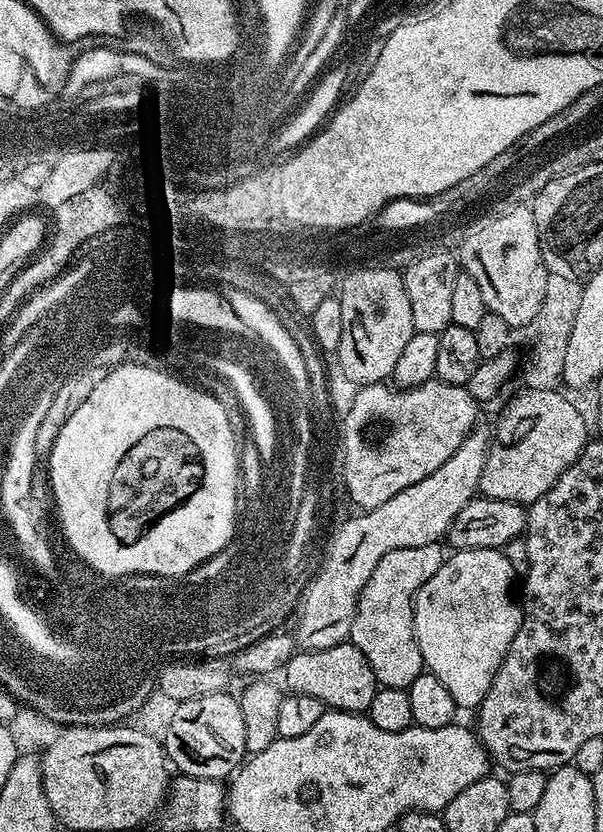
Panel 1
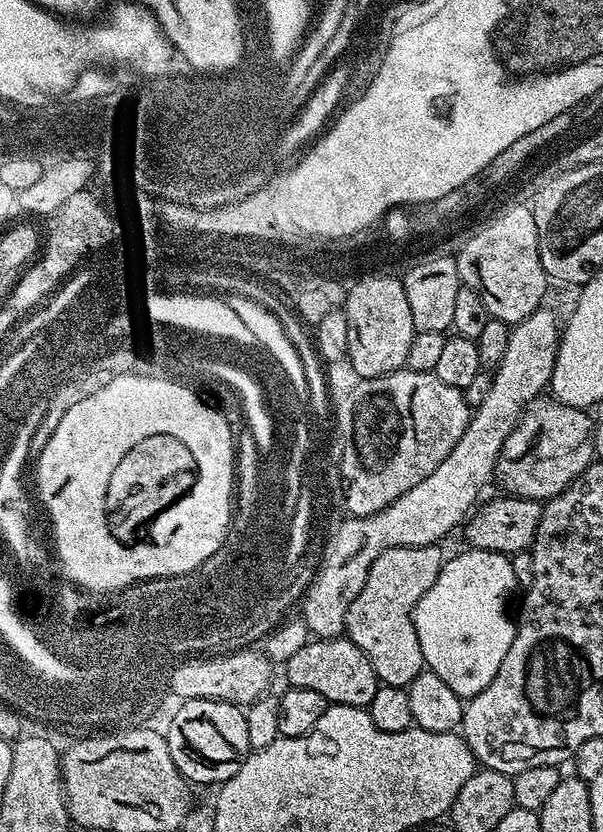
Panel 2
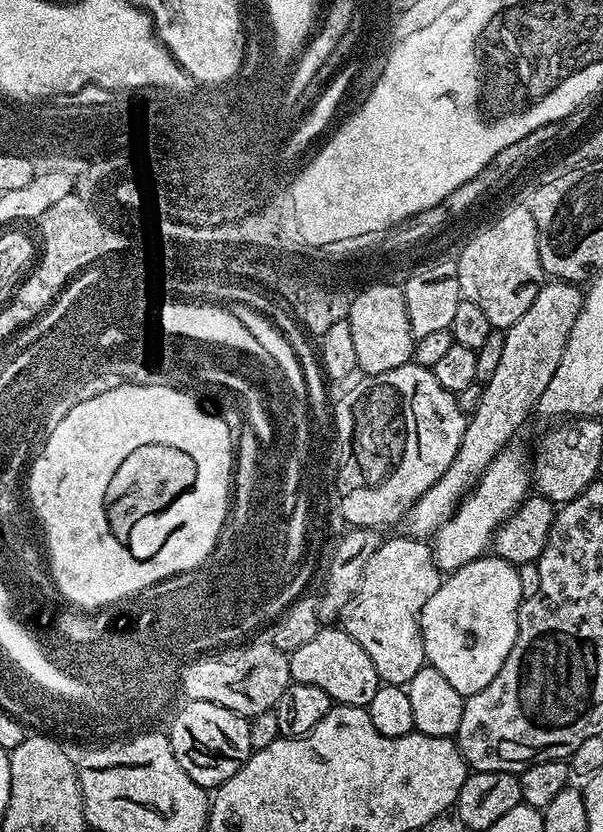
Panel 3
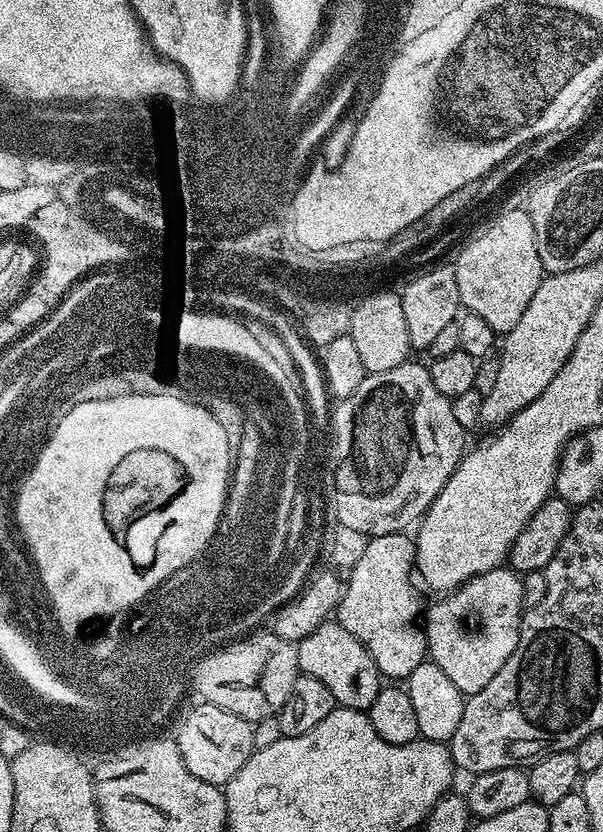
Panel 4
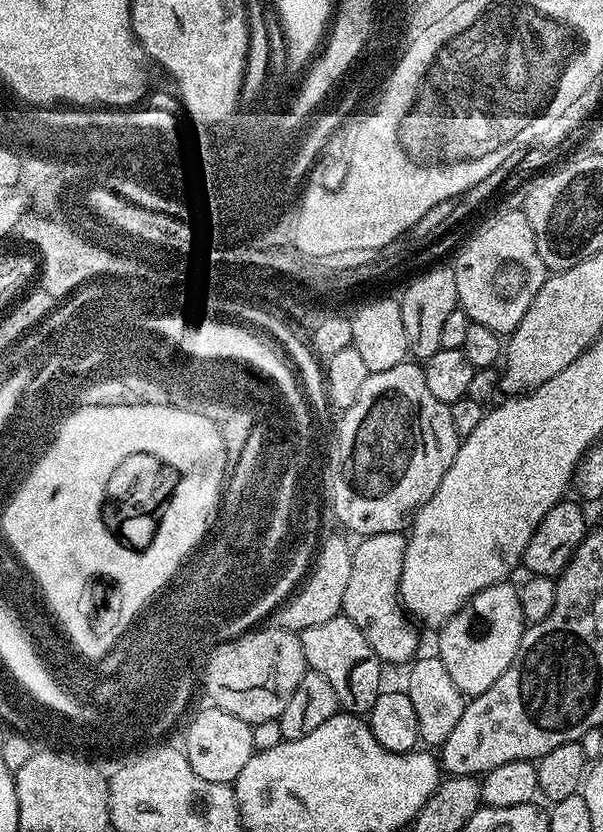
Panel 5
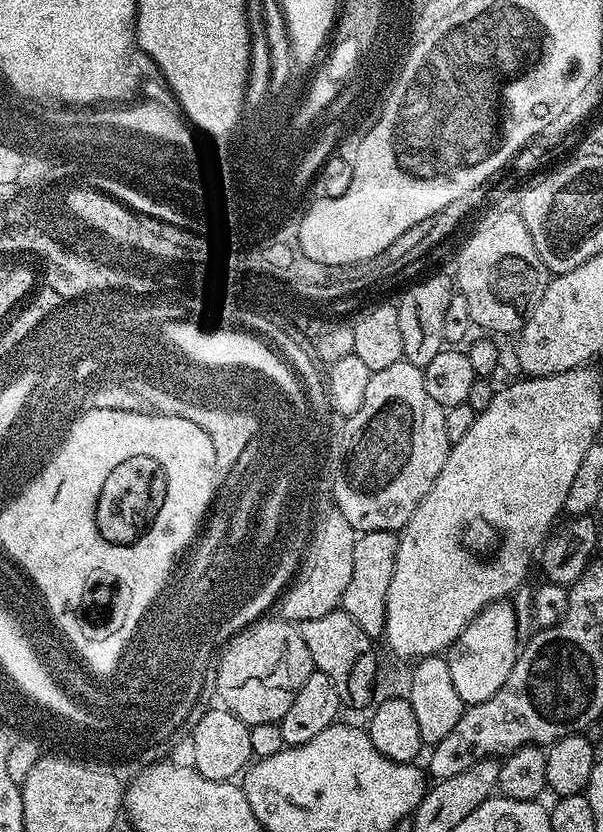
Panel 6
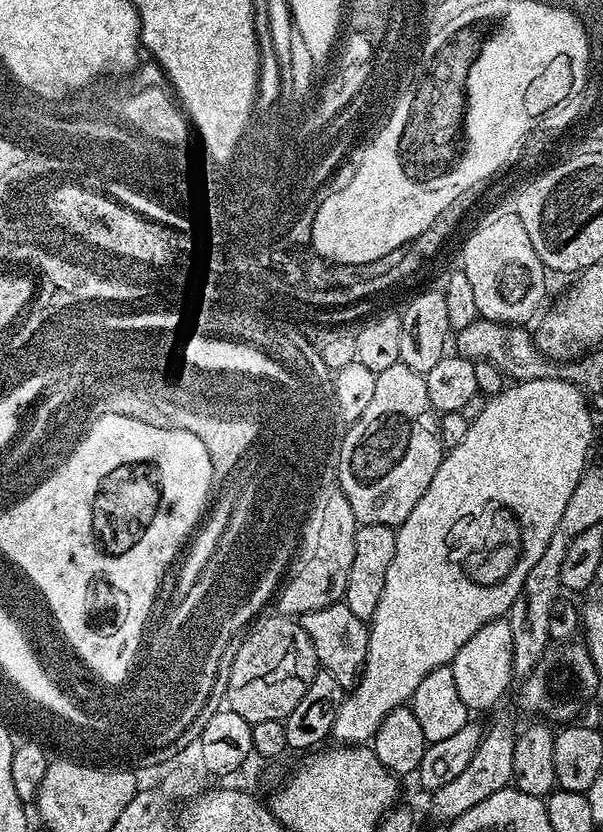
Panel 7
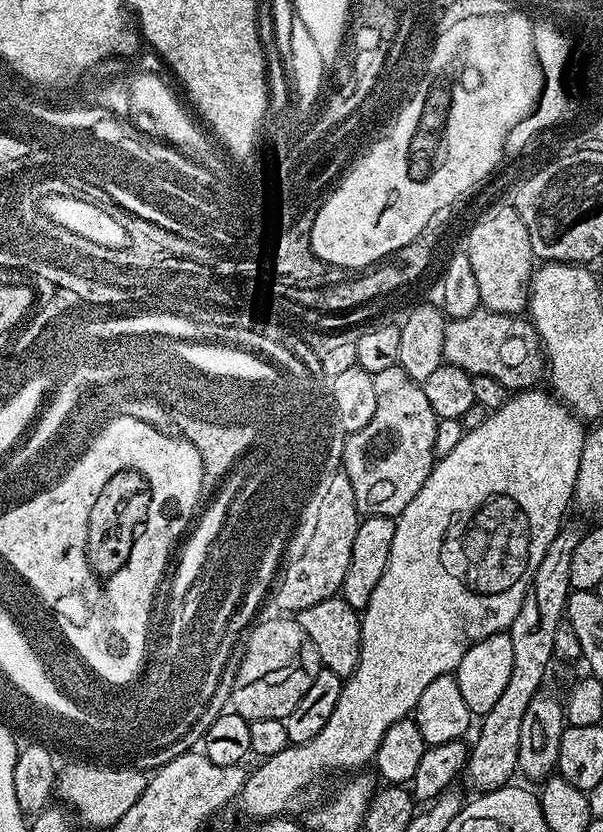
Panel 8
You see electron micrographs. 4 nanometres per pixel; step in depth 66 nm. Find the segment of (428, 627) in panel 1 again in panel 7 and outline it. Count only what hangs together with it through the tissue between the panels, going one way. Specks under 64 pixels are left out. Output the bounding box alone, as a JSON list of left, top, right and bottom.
[450,619,514,713]

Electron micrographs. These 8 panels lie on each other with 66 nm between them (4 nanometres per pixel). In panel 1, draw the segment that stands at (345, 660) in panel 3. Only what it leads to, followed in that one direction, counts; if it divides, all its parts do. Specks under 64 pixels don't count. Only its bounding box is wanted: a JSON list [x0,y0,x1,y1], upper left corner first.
[282,642,377,713]

